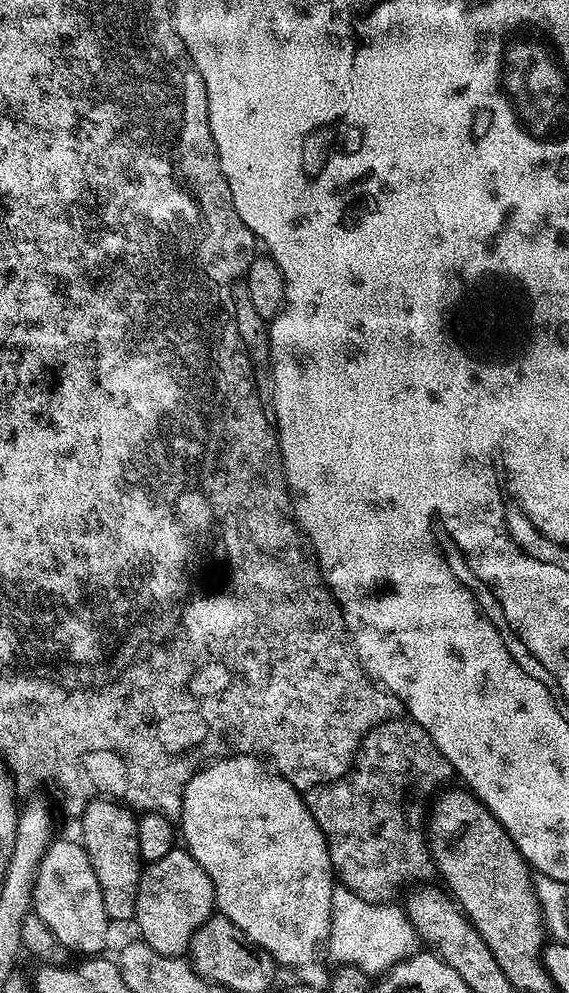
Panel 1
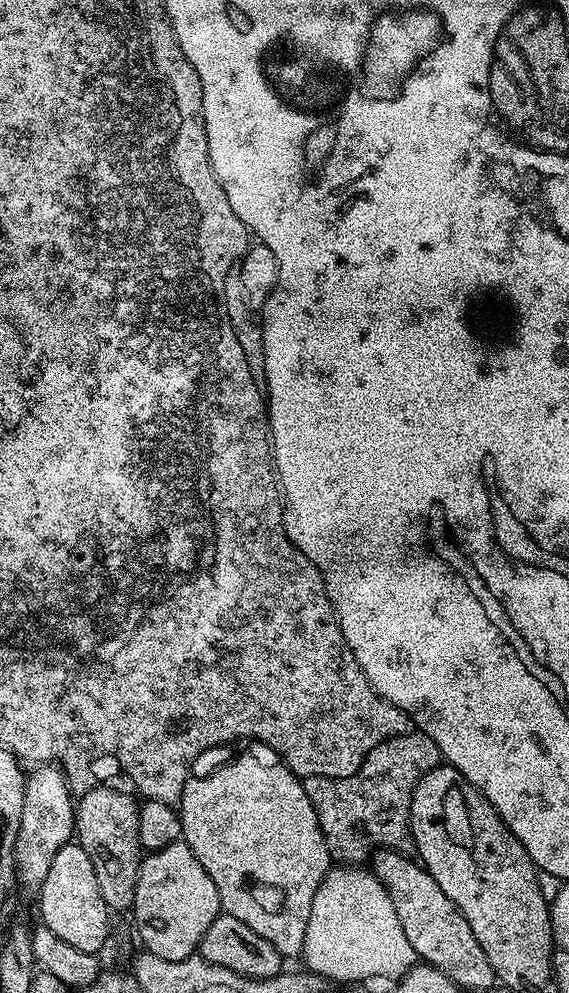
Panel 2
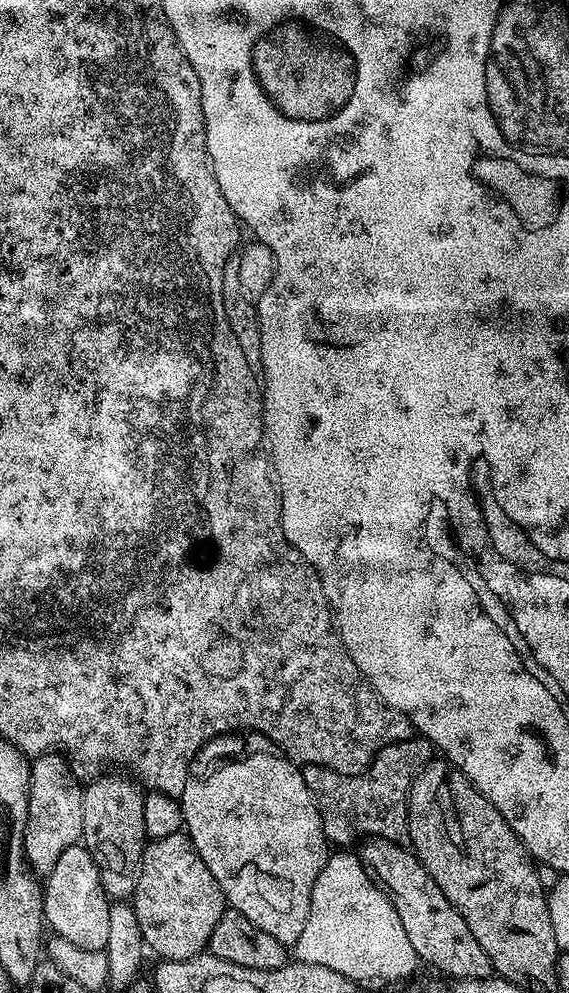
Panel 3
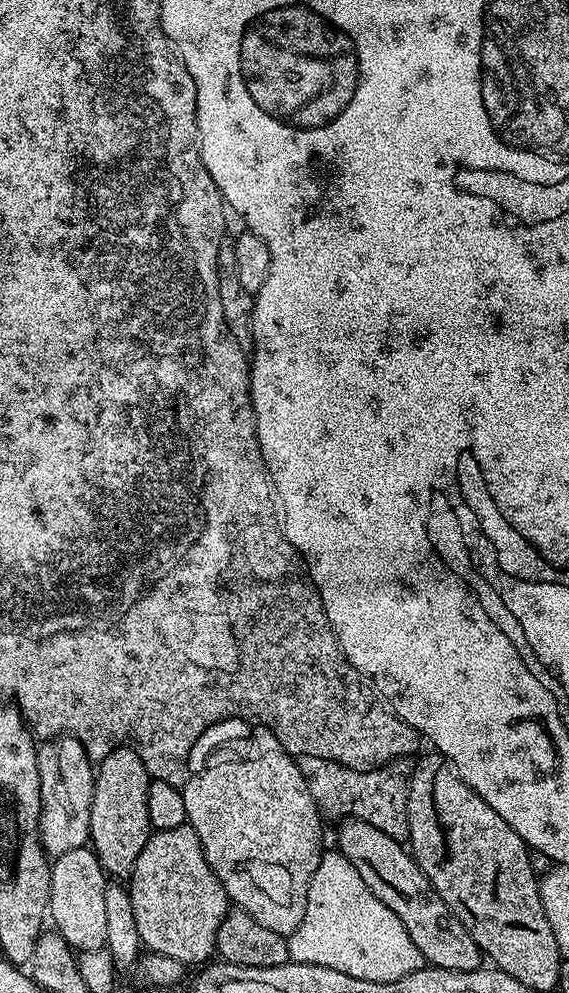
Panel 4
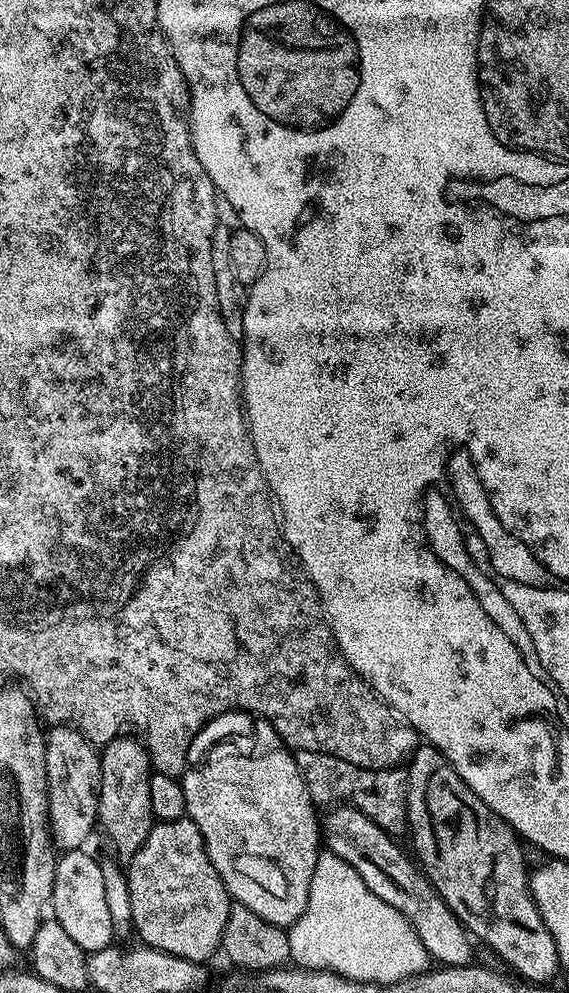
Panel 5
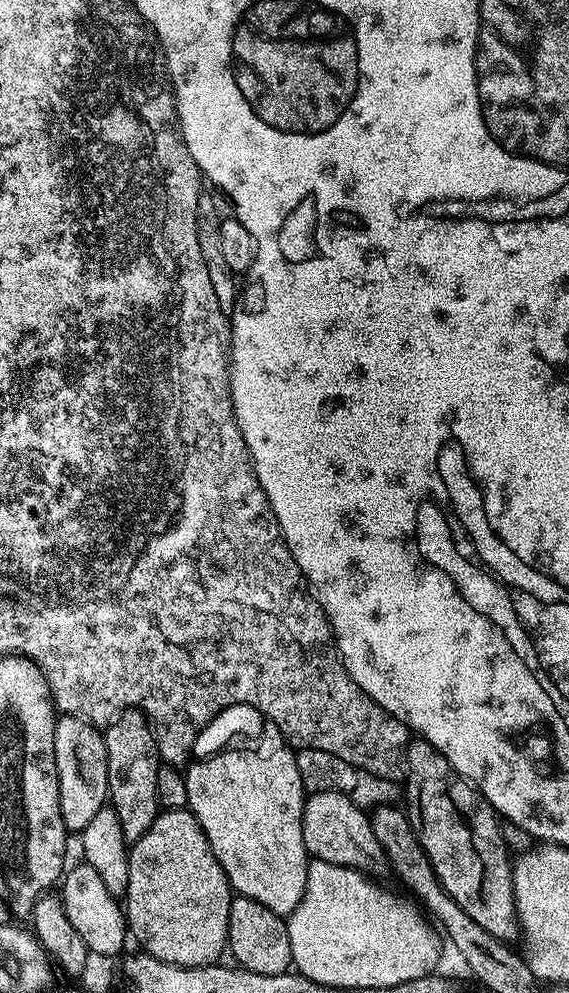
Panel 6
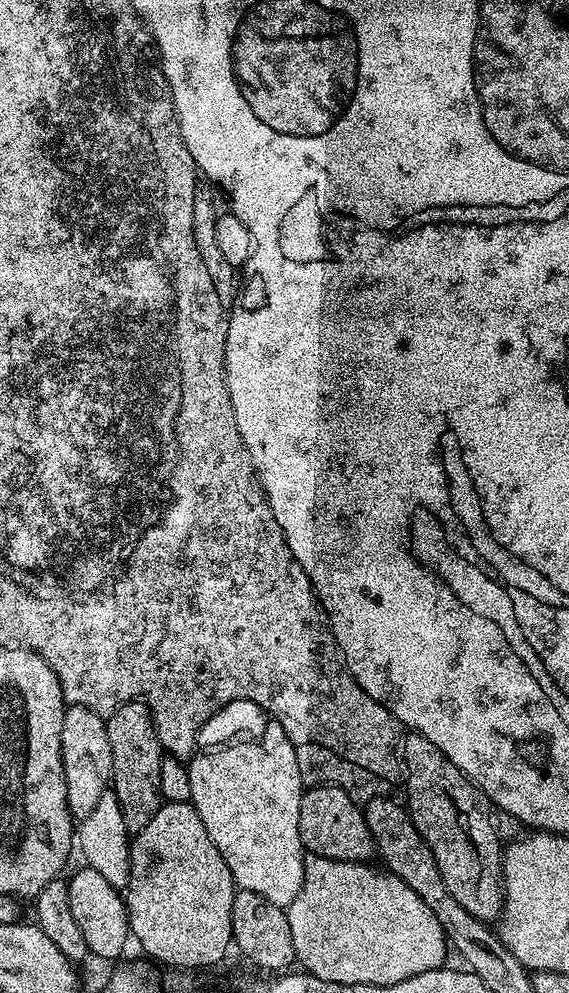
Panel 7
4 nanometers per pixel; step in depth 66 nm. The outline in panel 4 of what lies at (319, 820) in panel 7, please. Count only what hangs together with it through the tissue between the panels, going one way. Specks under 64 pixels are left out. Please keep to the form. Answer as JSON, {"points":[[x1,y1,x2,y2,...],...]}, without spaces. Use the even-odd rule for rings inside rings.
{"points":[[346,822,335,829,335,847,358,870,362,882,370,886,370,890,406,926,406,934,410,934,410,942,418,946,421,957,431,967,445,968,469,972,481,967,482,953,474,938,458,922,458,918,448,909,446,902,434,890,434,886,426,878,426,874,416,865,409,849,390,834,382,834,370,822]]}

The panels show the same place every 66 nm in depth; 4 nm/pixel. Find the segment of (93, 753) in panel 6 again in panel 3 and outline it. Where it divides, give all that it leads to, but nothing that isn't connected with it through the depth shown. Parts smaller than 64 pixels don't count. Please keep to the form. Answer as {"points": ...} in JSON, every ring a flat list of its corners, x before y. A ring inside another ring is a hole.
{"points":[[59,751,42,752,30,764,30,790,28,791,28,825,24,835,24,856,28,859,28,867,36,874,47,874,54,870,54,862,62,858,65,850,70,846,80,844,84,831,82,830,82,802,84,788,77,780,72,765]]}

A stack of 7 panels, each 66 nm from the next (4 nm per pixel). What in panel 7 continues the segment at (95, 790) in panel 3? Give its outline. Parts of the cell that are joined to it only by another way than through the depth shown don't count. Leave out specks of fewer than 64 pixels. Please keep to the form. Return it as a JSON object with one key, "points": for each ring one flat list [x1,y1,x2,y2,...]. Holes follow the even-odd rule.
{"points":[[140,698,130,700,113,710,106,723,112,755,110,788,116,793,118,806,122,806,122,818,129,833,135,834,148,825,162,803,158,782,162,759,160,739,156,733,156,724,152,720,152,709]]}

